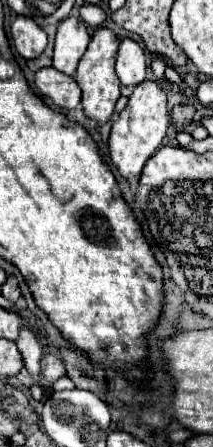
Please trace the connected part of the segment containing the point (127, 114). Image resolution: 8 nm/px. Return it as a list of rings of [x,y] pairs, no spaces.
[[[144,80],[142,84],[138,84],[134,88],[126,108],[112,122],[108,148],[110,148],[110,158],[112,158],[114,166],[118,168],[118,172],[122,174],[122,178],[132,180],[132,178],[140,176],[148,158],[160,148],[166,130],[168,130],[166,92],[162,90],[162,86],[158,82]]]

